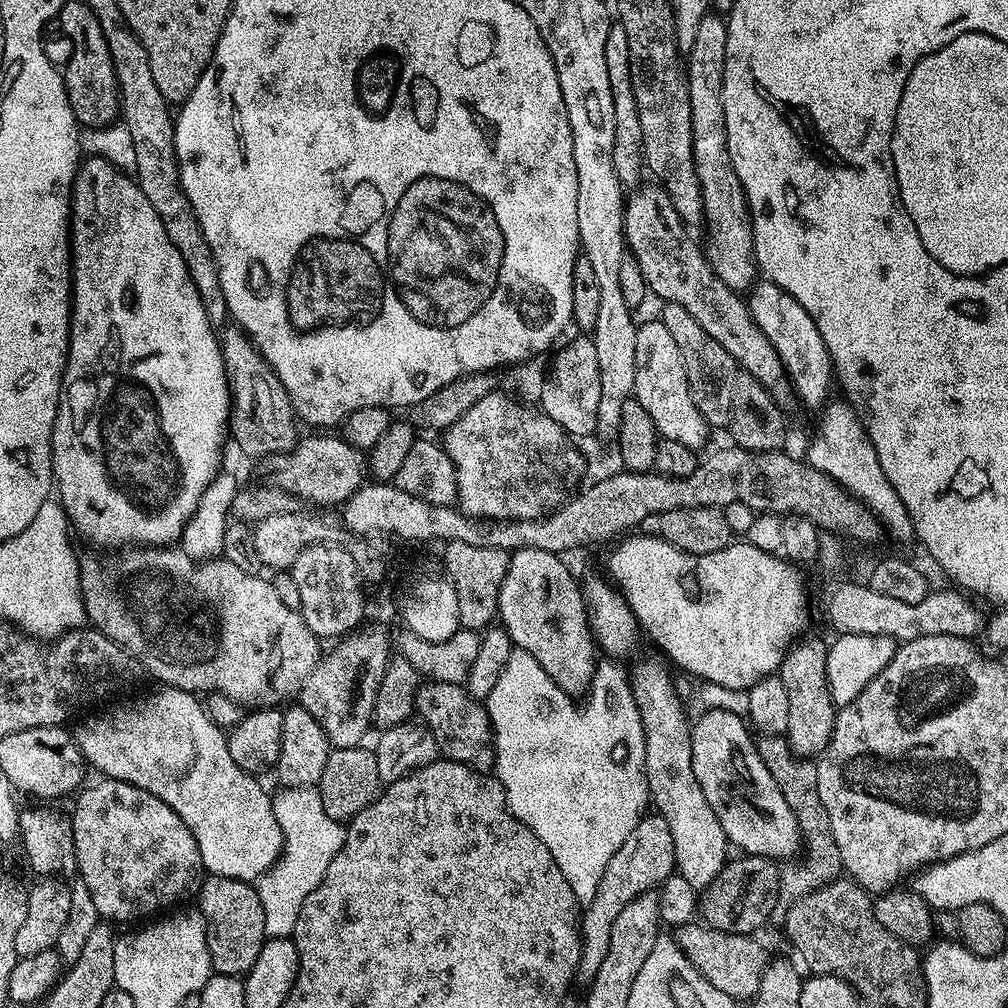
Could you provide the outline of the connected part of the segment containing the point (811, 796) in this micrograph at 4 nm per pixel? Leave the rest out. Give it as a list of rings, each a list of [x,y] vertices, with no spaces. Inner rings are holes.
[[[761,735],[756,740],[756,749],[766,770],[770,770],[774,782],[778,782],[778,790],[782,790],[782,798],[786,798],[786,806],[790,806],[800,827],[802,855],[795,862],[785,863],[780,868],[780,898],[781,901],[791,902],[823,884],[841,879],[840,851],[830,830],[826,806],[822,806],[822,798],[818,798],[818,770],[815,763],[811,759],[795,756],[784,736]]]

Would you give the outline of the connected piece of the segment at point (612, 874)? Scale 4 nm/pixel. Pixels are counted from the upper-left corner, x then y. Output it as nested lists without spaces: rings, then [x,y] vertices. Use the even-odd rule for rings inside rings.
[[[658,814],[641,816],[638,826],[626,834],[626,842],[618,846],[614,858],[606,866],[606,874],[602,874],[602,882],[598,884],[598,894],[583,909],[578,920],[580,930],[580,961],[576,967],[575,979],[587,986],[602,967],[606,959],[606,950],[610,950],[610,930],[614,927],[614,918],[622,914],[622,909],[634,898],[644,892],[651,892],[667,876],[676,872],[674,858],[674,837],[670,834],[670,826]]]

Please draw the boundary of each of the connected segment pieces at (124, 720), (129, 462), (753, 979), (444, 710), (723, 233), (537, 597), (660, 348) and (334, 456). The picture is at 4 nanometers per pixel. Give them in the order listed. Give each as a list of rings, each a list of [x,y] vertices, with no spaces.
[[[167,686],[159,690],[161,692],[152,692],[145,700],[112,708],[101,716],[86,717],[74,728],[80,753],[91,767],[93,764],[100,771],[101,777],[130,782],[154,794],[154,798],[162,798],[162,802],[166,802],[166,806],[186,822],[190,834],[194,834],[205,873],[235,880],[259,881],[264,873],[271,870],[284,848],[282,826],[278,826],[278,818],[274,818],[270,792],[256,781],[259,779],[255,775],[244,772],[238,762],[230,758],[225,729],[214,723],[207,707],[201,701],[199,704],[193,693]]]
[[[89,156],[81,163],[80,171],[76,180],[72,183],[72,214],[70,217],[70,247],[72,250],[72,321],[70,322],[70,334],[68,335],[68,361],[64,367],[64,390],[60,394],[60,405],[52,431],[52,479],[54,481],[54,492],[58,497],[61,506],[64,507],[64,514],[68,518],[69,525],[76,528],[92,544],[97,544],[100,550],[120,550],[125,546],[172,546],[184,533],[188,519],[194,514],[206,486],[214,479],[217,472],[221,471],[220,451],[226,444],[226,429],[228,427],[228,413],[232,407],[232,391],[228,389],[228,371],[224,368],[224,353],[220,351],[220,336],[217,329],[212,327],[210,318],[206,318],[206,310],[202,306],[202,298],[190,282],[190,274],[186,270],[186,264],[182,262],[182,254],[174,247],[174,242],[166,234],[166,226],[162,226],[162,218],[158,218],[158,210],[150,206],[146,194],[142,194],[142,186],[138,186],[135,179],[121,168],[115,168],[106,158]]]
[[[703,922],[681,924],[675,929],[674,939],[682,954],[688,956],[700,976],[710,982],[710,986],[718,986],[722,994],[731,996],[737,1002],[751,1001],[755,996],[760,979],[768,965],[769,953],[764,953],[762,945],[751,935],[733,936],[730,932],[719,932]]]
[[[421,683],[416,689],[414,712],[430,730],[430,734],[434,734],[437,753],[443,759],[465,764],[477,772],[488,772],[495,765],[496,746],[492,739],[492,723],[487,707],[469,696],[467,687],[459,684]]]
[[[709,14],[702,18],[702,22],[698,22],[694,46],[690,46],[686,53],[686,75],[690,98],[692,161],[700,183],[704,224],[708,228],[708,265],[714,274],[718,274],[718,278],[722,278],[722,282],[726,282],[726,286],[744,294],[753,287],[758,269],[746,194],[742,190],[742,182],[738,182],[738,174],[734,174],[734,162],[730,162],[730,150],[726,146],[726,110],[720,87],[724,81],[727,33],[728,26],[723,15]]]
[[[519,548],[511,553],[496,610],[513,645],[530,654],[568,696],[580,698],[591,686],[598,663],[598,645],[588,625],[581,581],[576,581],[560,560],[563,559],[557,553],[537,548]]]
[[[652,318],[645,324],[643,321],[636,329],[632,396],[642,402],[642,406],[646,406],[646,414],[650,414],[650,419],[654,421],[654,426],[663,439],[682,442],[682,446],[693,450],[700,450],[703,446],[704,435],[709,435],[710,429],[702,414],[698,414],[698,406],[694,406],[682,353],[674,343],[670,330],[666,330],[658,318]]]
[[[312,435],[316,436],[308,436],[305,440],[303,437],[289,452],[263,457],[259,461],[260,472],[268,479],[265,481],[271,487],[289,492],[297,501],[342,506],[366,483],[369,471],[365,453],[353,444],[349,444],[343,435]]]

